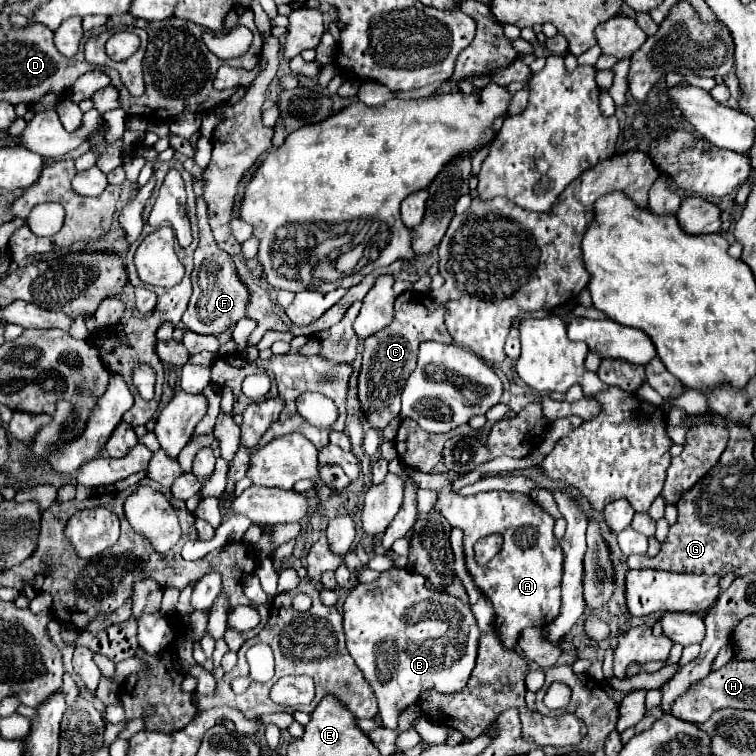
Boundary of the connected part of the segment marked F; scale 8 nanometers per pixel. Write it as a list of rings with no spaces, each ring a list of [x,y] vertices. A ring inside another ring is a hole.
[[[203,195],[197,199],[197,219],[199,219],[201,241],[199,247],[195,249],[195,269],[191,273],[193,295],[185,313],[201,313],[201,335],[219,337],[223,331],[229,331],[239,319],[245,317],[249,307],[249,289],[241,281],[231,255],[225,253],[213,239],[209,215],[207,215],[207,203]]]

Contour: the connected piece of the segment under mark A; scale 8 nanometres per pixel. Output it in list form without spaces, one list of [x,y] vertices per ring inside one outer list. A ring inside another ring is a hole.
[[[407,469],[421,489],[441,489],[433,509],[437,509],[451,527],[463,529],[465,565],[473,583],[493,603],[497,635],[505,649],[515,649],[517,639],[527,627],[547,627],[555,621],[561,607],[561,565],[563,551],[553,535],[555,519],[545,513],[533,499],[523,493],[487,491],[461,497],[451,491],[449,479],[439,473],[417,473]],[[485,535],[501,535],[503,549],[485,565],[479,567],[473,559],[473,543]]]

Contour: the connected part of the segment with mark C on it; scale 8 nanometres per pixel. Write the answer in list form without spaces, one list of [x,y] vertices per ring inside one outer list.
[[[405,291],[395,299],[395,319],[389,329],[365,339],[363,367],[359,373],[359,399],[371,427],[383,429],[389,421],[399,417],[401,389],[409,373],[415,369],[419,345],[429,339],[445,339],[445,343],[451,343],[451,337],[443,325],[443,313],[443,305],[435,303],[429,295]]]

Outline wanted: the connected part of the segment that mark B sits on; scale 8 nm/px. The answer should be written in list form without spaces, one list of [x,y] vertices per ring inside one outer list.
[[[395,567],[383,571],[379,581],[359,583],[351,589],[343,603],[343,633],[347,639],[347,651],[373,687],[383,725],[389,729],[397,727],[397,713],[407,705],[417,703],[423,691],[435,689],[439,693],[457,693],[471,677],[481,637],[467,603],[449,593],[429,589],[425,577],[419,573]]]

